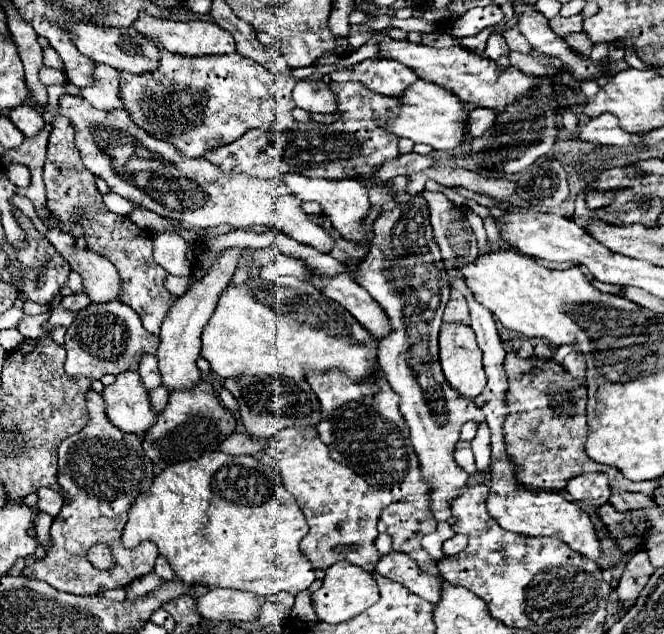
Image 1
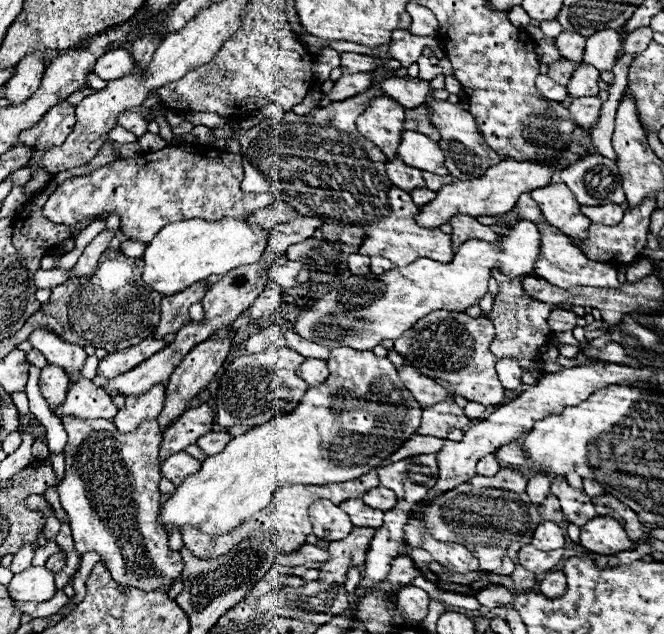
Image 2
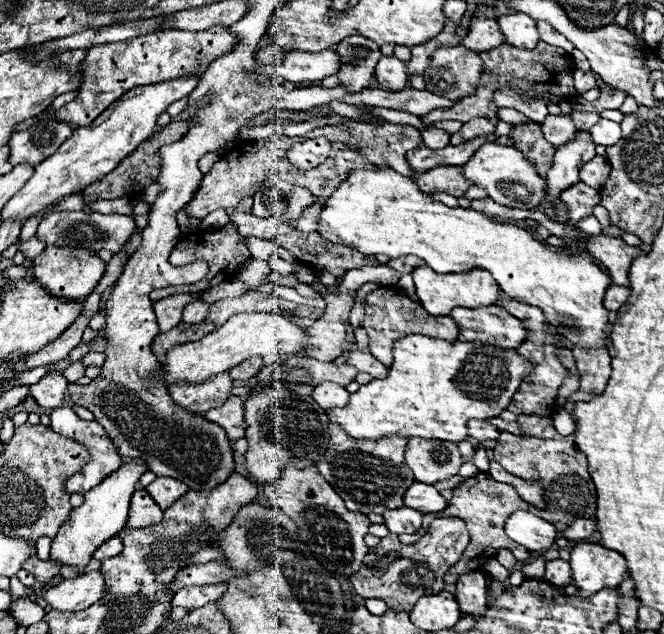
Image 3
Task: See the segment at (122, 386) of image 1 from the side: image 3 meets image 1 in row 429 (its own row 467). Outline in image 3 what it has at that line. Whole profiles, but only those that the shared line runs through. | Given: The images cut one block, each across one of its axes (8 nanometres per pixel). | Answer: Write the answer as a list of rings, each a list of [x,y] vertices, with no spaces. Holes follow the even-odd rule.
[[[122,458],[122,466],[114,474],[104,478],[104,482],[100,482],[90,492],[86,492],[84,504],[70,512],[70,516],[66,518],[64,526],[60,526],[52,542],[50,558],[58,560],[60,564],[84,568],[92,560],[96,546],[102,546],[108,538],[116,536],[126,526],[130,498],[144,472],[148,472],[148,464],[142,458]]]

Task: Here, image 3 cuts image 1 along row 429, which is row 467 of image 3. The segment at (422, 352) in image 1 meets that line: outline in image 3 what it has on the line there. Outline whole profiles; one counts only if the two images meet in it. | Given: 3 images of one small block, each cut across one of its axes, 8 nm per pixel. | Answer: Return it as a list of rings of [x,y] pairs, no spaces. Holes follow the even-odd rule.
[[[412,438],[408,442],[404,458],[414,472],[414,478],[424,484],[436,484],[456,476],[464,462],[454,442],[422,438]]]

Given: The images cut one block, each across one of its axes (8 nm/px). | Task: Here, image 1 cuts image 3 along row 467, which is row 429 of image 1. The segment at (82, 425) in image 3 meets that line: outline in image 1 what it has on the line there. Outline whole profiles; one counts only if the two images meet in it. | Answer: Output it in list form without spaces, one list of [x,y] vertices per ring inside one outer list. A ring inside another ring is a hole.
[[[88,392],[90,424],[58,446],[58,484],[66,492],[64,506],[54,518],[50,536],[52,548],[46,558],[24,568],[24,576],[38,578],[54,586],[56,590],[70,594],[96,594],[108,588],[126,588],[136,578],[154,570],[158,548],[154,544],[140,544],[134,550],[122,548],[120,536],[128,522],[128,512],[138,498],[152,486],[154,470],[152,462],[142,450],[142,440],[136,434],[120,432],[104,414],[102,394]],[[94,544],[104,544],[112,550],[116,566],[110,570],[94,568],[86,554]]]

